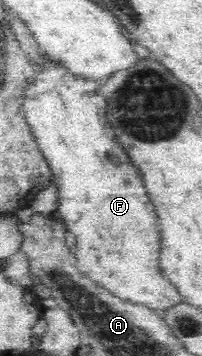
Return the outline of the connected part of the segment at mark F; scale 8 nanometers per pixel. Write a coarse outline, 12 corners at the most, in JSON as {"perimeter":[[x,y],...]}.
{"perimeter":[[48,56],[24,116],[80,271],[161,313],[158,214],[105,81]]}

